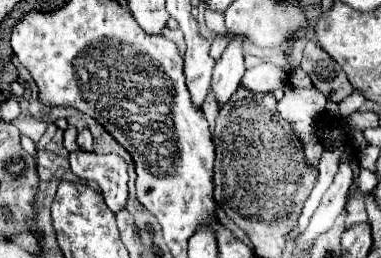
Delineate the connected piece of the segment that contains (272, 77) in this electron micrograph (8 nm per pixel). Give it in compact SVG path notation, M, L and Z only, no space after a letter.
M259 64L245 72L241 86L249 92L273 92L285 86L287 74L283 68L273 64Z

